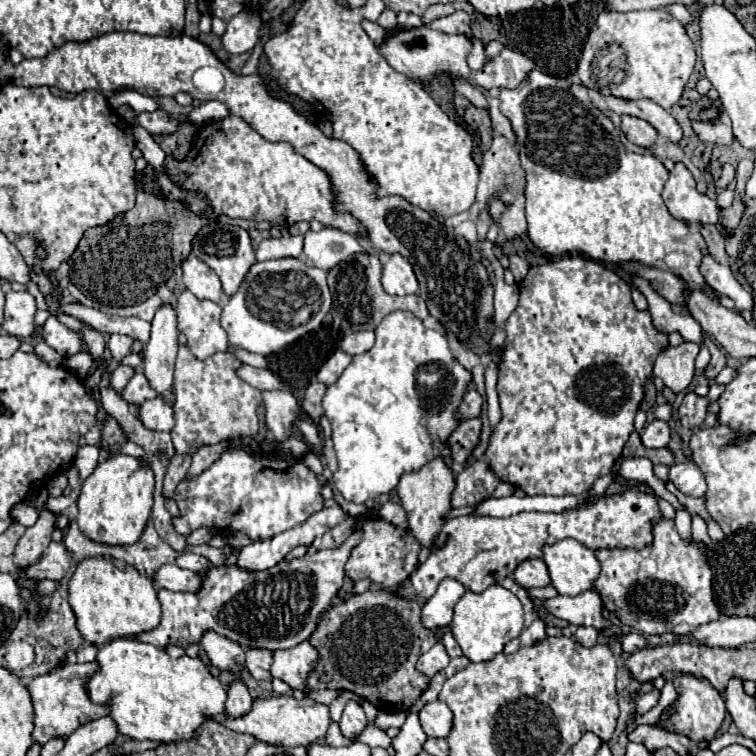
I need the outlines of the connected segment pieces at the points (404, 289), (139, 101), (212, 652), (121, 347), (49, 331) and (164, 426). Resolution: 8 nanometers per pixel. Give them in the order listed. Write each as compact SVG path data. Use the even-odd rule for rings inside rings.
M392 254L390 260L384 264L382 286L388 294L394 294L394 296L416 294L418 280L412 272L412 266L408 264L408 260L404 256Z
M132 90L118 92L108 102L110 102L112 108L118 108L122 104L130 104L134 108L134 112L152 112L154 110L154 98L152 96L146 96L146 94L140 94L140 92L132 92Z
M206 632L202 636L200 644L202 644L206 656L210 658L212 666L226 670L234 676L240 676L240 672L244 668L244 650L236 642L230 642L228 638L224 638L216 632Z
M112 334L106 346L108 346L108 350L112 352L112 358L114 358L114 360L122 360L126 354L130 354L132 342L134 342L134 340L128 340L128 336L116 336L116 334Z
M50 316L46 320L46 324L42 326L42 338L62 358L68 358L68 356L80 352L80 338L78 338L78 334L68 330L64 324L60 324L56 320L56 316Z
M162 398L146 400L140 406L140 422L148 430L158 430L158 432L170 432L174 426L174 410L170 404L166 404Z

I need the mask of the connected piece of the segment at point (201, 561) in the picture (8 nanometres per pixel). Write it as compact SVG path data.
M192 552L180 554L180 556L176 558L176 564L178 564L180 568L192 570L192 572L200 572L200 570L208 570L208 568L212 568L212 564L210 564L204 556L198 556L198 554L192 554Z

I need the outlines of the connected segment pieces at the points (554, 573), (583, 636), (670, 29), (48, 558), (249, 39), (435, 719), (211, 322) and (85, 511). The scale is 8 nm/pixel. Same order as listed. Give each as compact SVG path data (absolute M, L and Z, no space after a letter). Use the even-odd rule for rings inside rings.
M572 538L546 546L542 560L550 570L552 586L558 594L578 596L592 590L600 576L600 562L594 552Z
M580 626L578 630L576 630L576 640L582 644L582 646L586 646L586 648L590 648L590 646L594 646L596 644L596 638L598 638L598 630L596 628L586 628L586 626Z
M640 10L640 12L602 12L588 36L588 42L584 46L584 56L580 58L580 64L576 74L584 86L594 88L596 82L592 78L592 62L598 56L602 48L608 44L618 46L618 54L622 54L626 62L626 78L620 84L614 84L614 96L624 100L652 100L660 104L662 108L670 110L682 96L682 90L692 74L696 52L694 44L688 38L684 26L670 16L666 10Z
M50 542L42 560L38 564L32 564L32 568L28 568L24 574L28 578L36 578L36 580L44 580L44 578L62 580L70 568L70 558L72 558L72 554L66 550L64 544Z
M246 8L228 22L228 28L222 36L222 44L232 54L250 52L254 48L254 44L258 42L260 28L262 28L260 10L258 8Z
M440 700L430 702L420 710L420 724L422 724L424 732L434 738L446 738L450 734L452 718L454 716L452 716L450 708Z
M188 290L178 298L178 330L186 336L186 346L198 360L224 352L228 346L228 336L220 328L220 308L216 302L198 300Z
M114 454L100 462L94 472L84 480L78 496L78 526L94 542L110 546L134 544L146 526L152 512L154 474L148 466L142 466L138 458L126 454Z

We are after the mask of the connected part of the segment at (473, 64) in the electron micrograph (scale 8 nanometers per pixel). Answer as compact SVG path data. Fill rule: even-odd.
M472 37L471 41L473 47L470 54L467 57L467 63L471 70L477 71L480 68L482 68L482 66L486 62L485 48L479 39Z

